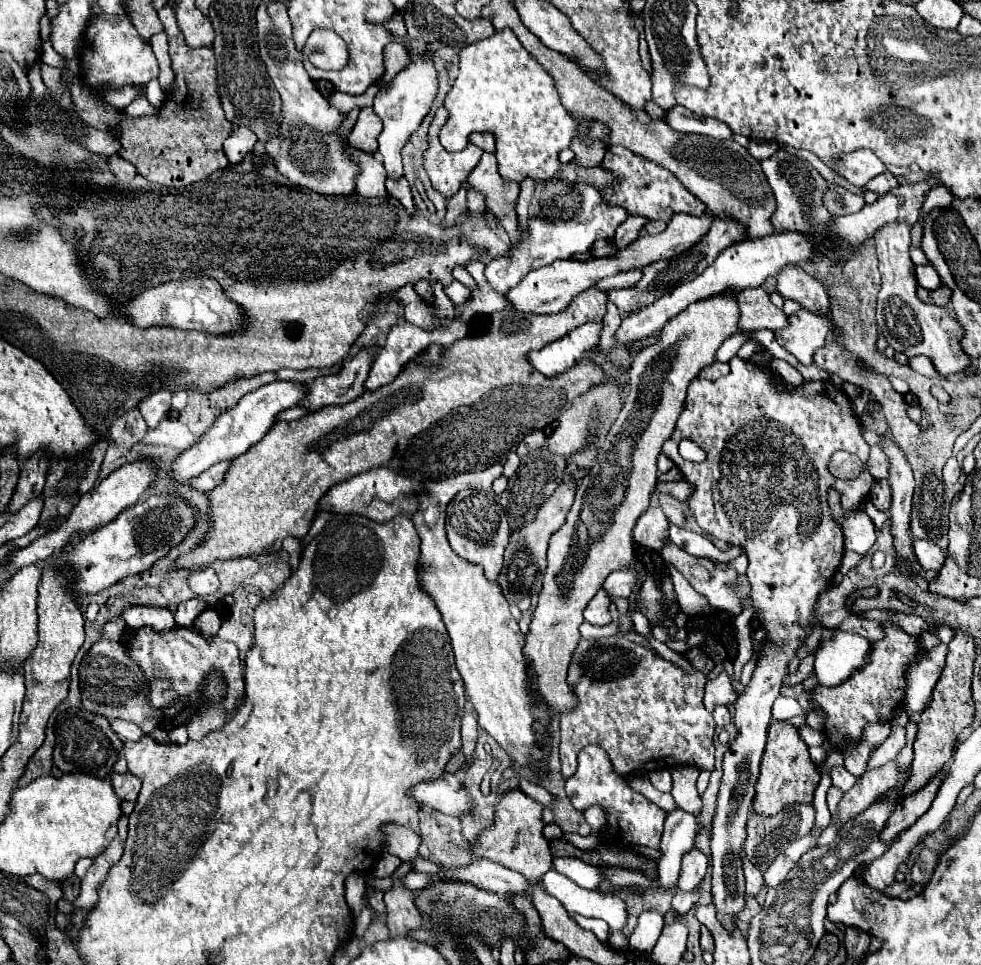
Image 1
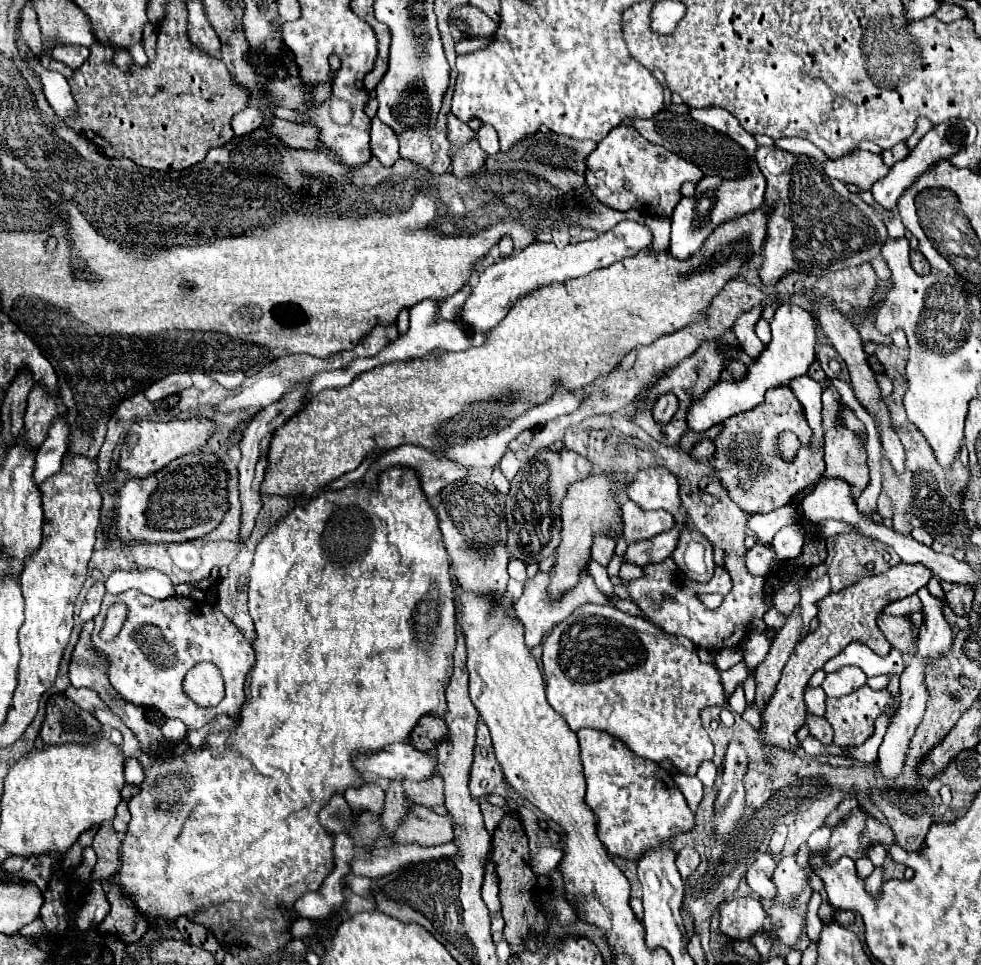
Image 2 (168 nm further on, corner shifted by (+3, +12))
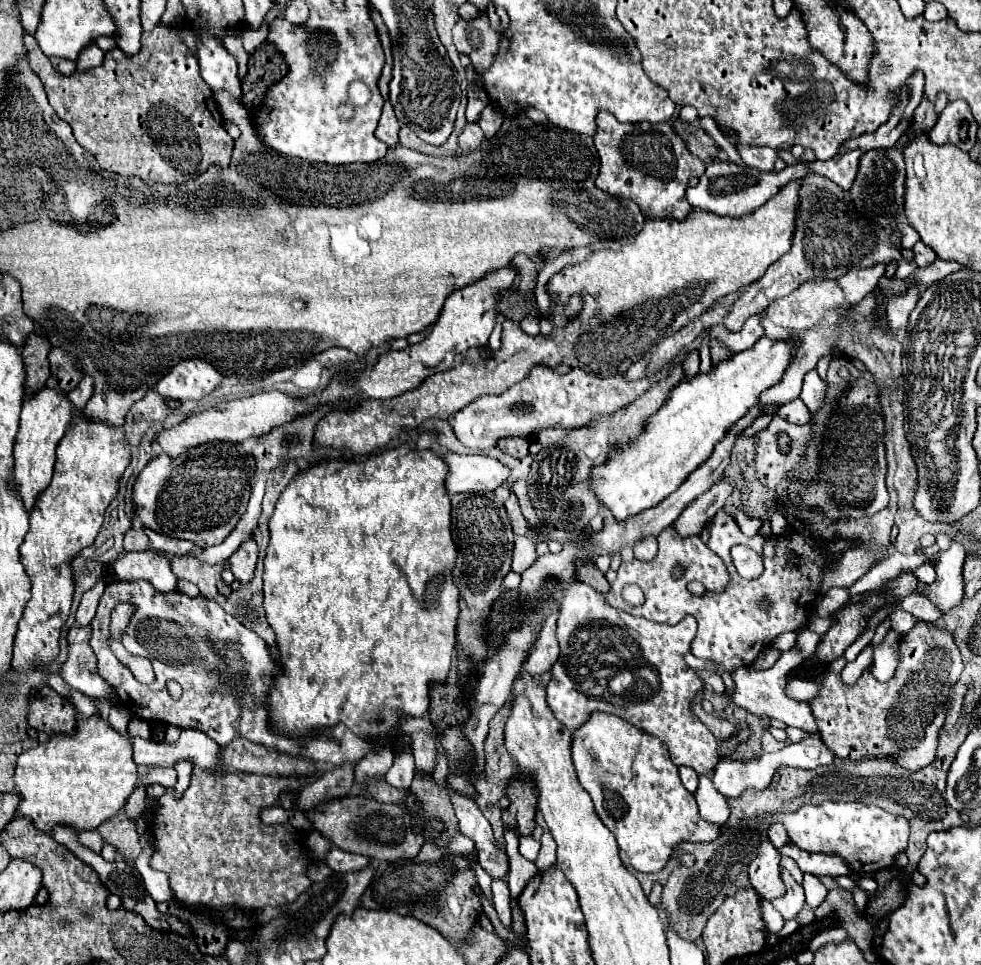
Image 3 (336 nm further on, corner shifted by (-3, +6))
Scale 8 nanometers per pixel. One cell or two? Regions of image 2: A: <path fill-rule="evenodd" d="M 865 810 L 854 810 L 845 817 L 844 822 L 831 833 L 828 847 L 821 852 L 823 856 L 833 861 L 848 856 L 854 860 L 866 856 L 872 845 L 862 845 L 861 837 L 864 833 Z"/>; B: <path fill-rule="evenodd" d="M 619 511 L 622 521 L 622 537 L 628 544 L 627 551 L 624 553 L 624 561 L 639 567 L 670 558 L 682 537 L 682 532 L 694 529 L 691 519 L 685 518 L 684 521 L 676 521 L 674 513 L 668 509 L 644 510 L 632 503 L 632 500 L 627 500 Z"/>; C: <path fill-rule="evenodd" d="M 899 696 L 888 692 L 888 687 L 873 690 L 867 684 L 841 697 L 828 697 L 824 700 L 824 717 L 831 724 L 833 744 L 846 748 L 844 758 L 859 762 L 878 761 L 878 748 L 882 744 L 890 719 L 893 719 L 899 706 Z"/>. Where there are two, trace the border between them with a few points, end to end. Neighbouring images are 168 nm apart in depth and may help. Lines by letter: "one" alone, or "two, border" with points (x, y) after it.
A: one
B: two, border (676, 521), (669, 528), (628, 545)
C: two, border (889, 719), (885, 715), (881, 716), (875, 722), (870, 736), (859, 745), (846, 749)

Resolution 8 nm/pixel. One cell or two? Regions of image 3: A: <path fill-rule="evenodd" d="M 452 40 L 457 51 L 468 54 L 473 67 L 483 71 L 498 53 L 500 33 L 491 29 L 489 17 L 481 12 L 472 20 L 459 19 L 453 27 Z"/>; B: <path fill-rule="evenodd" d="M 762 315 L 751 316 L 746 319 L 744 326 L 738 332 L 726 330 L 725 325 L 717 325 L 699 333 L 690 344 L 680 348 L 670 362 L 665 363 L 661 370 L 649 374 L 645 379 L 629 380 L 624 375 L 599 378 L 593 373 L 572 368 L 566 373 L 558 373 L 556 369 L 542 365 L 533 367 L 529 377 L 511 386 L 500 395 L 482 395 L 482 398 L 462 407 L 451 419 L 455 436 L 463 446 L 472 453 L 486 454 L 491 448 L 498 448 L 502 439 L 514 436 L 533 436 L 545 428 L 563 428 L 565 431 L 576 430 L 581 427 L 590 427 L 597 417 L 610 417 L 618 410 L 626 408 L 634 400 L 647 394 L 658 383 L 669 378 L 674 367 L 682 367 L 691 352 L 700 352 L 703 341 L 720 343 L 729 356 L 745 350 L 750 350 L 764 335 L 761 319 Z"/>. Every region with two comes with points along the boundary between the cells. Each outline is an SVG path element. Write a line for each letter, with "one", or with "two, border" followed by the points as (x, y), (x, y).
A: one
B: one

